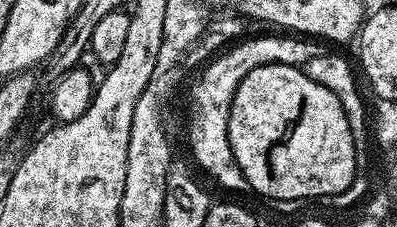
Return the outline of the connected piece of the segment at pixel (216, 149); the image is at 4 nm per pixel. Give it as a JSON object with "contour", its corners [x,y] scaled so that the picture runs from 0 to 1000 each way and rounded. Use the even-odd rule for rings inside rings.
{"contour":[[[708,154],[718,163],[632,163],[599,176],[584,207],[569,211],[554,242],[539,247],[496,339],[486,396],[476,410],[476,656],[496,705],[496,727],[526,780],[539,780],[567,833],[587,850],[630,846],[612,753],[602,753],[602,718],[592,718],[592,683],[582,665],[582,612],[572,595],[572,542],[582,507],[582,454],[592,436],[592,401],[602,401],[602,366],[642,295],[665,286],[746,286],[766,295],[804,225],[786,176],[758,154]]]}

